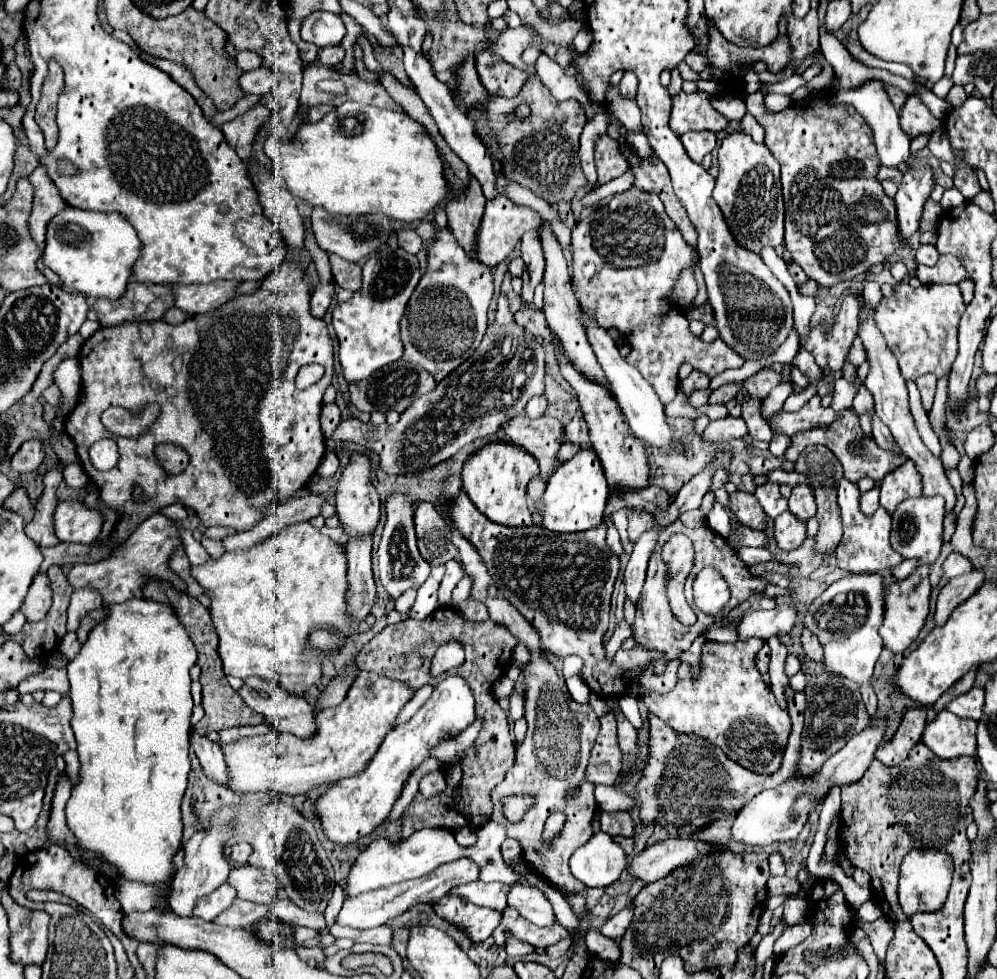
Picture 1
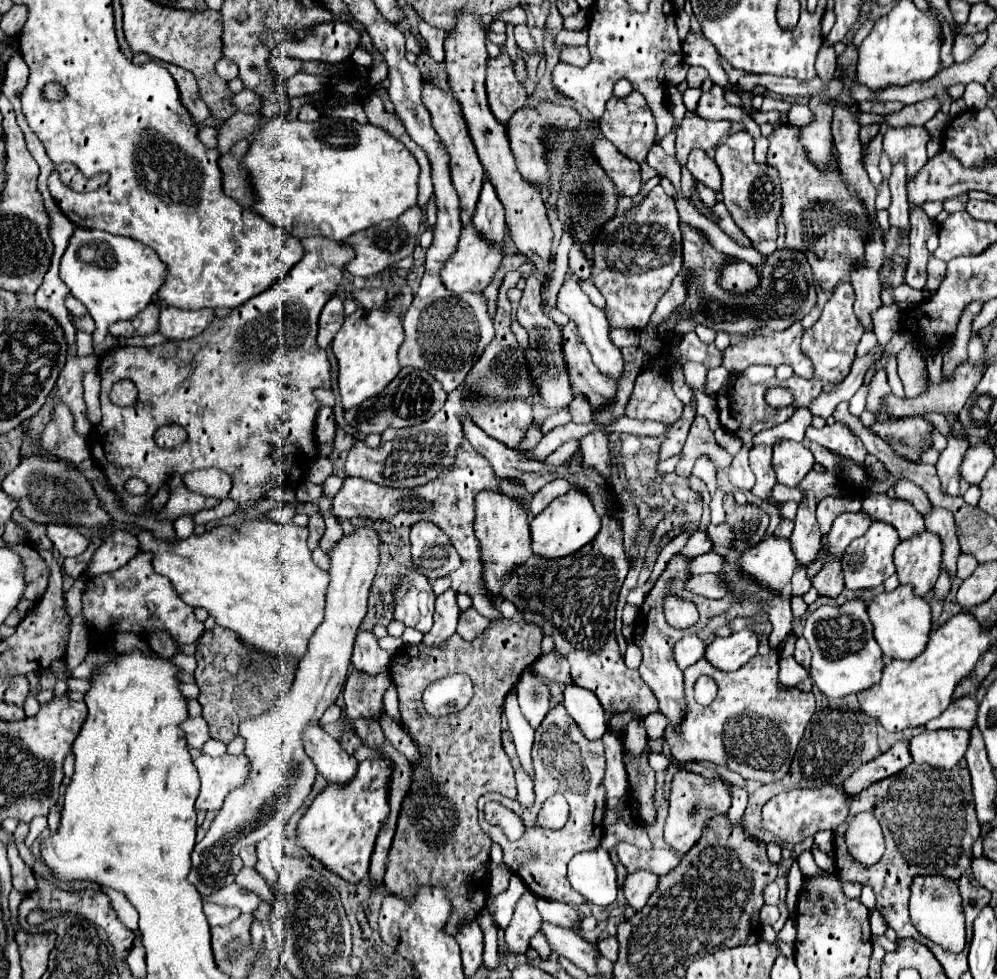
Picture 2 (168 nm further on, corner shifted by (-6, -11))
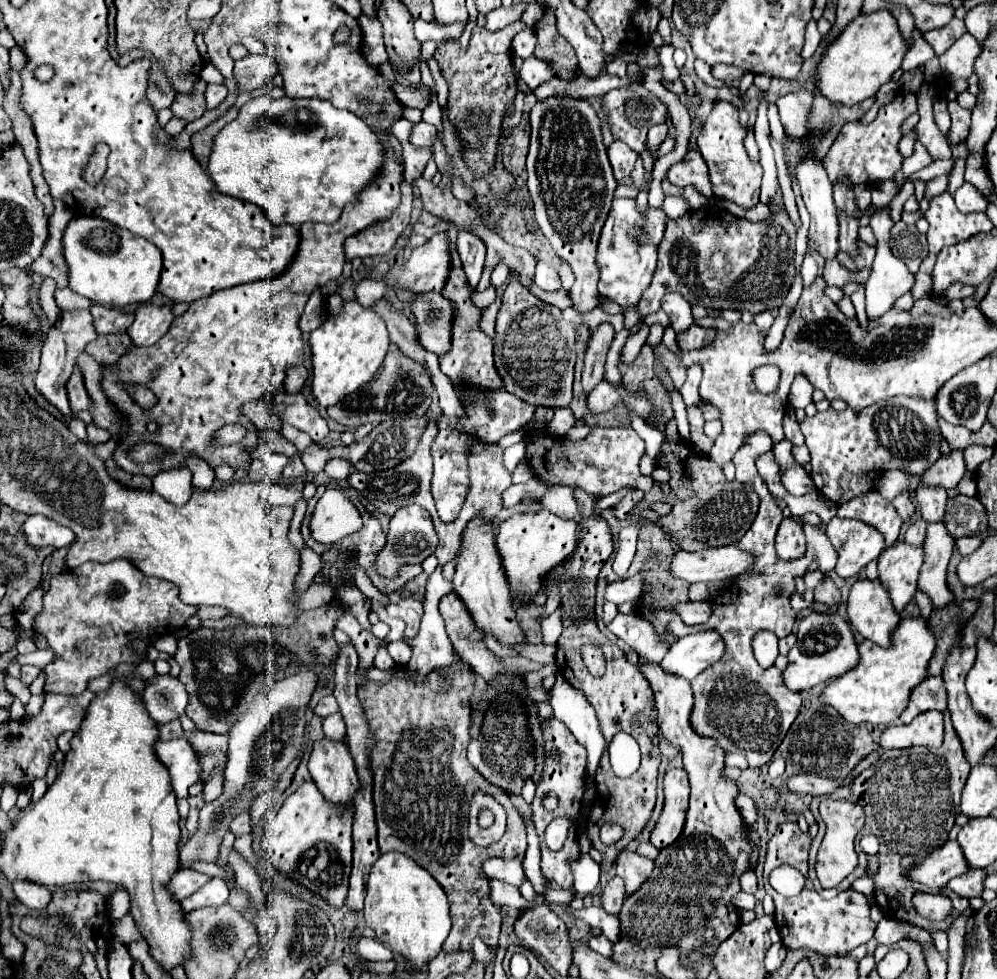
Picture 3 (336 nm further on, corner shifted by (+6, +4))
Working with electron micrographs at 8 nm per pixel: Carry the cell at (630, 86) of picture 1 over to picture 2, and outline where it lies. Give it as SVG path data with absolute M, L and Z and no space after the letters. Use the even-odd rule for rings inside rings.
M633 90L627 98L613 96L606 104L605 112L599 119L599 126L603 136L615 144L619 152L623 152L627 158L643 164L649 148L655 144L655 118L653 112L647 108L647 102L643 100L643 94ZM619 116L619 118L615 118ZM619 120L619 122L617 122Z

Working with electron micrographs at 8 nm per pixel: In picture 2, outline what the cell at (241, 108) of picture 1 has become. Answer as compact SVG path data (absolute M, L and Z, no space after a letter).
M201 128L199 132L197 132L197 136L201 138L201 142L205 144L205 146L209 146L209 148L217 148L217 130L215 128Z

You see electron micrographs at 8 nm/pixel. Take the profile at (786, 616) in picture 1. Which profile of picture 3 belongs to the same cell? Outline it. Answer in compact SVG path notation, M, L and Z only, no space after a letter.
M709 629L685 635L679 641L675 641L669 653L663 657L661 665L669 673L681 675L691 681L703 669L717 663L723 657L723 653L725 653L723 637L715 629Z

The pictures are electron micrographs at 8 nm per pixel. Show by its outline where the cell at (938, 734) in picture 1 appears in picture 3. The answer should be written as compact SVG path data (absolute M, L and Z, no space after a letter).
M927 711L907 725L889 725L879 741L883 749L939 747L943 743L943 713Z

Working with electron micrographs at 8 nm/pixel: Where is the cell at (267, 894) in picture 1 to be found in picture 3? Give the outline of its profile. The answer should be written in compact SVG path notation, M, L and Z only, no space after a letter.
M179 869L173 875L169 889L173 891L175 899L181 901L181 899L189 897L191 893L195 893L197 889L201 889L207 881L209 881L209 875L205 875L205 873L199 873L195 869Z

